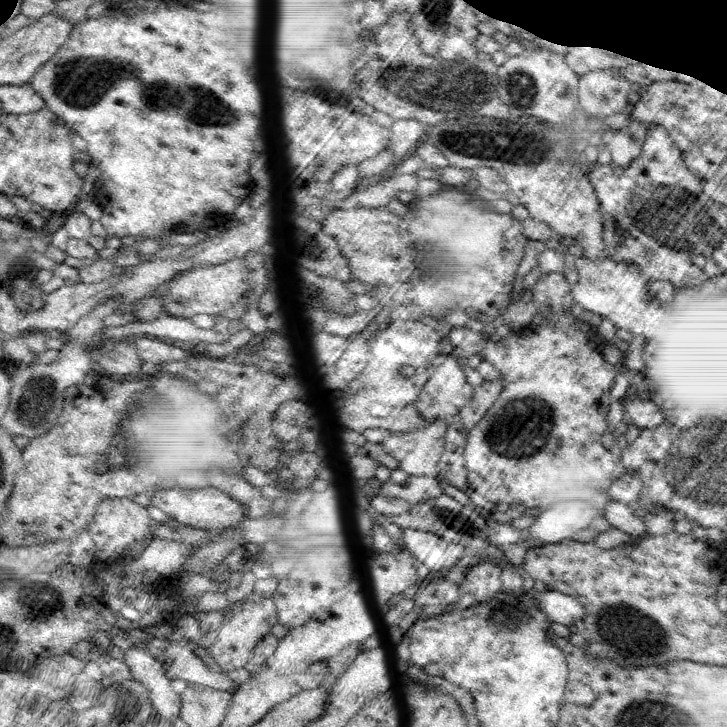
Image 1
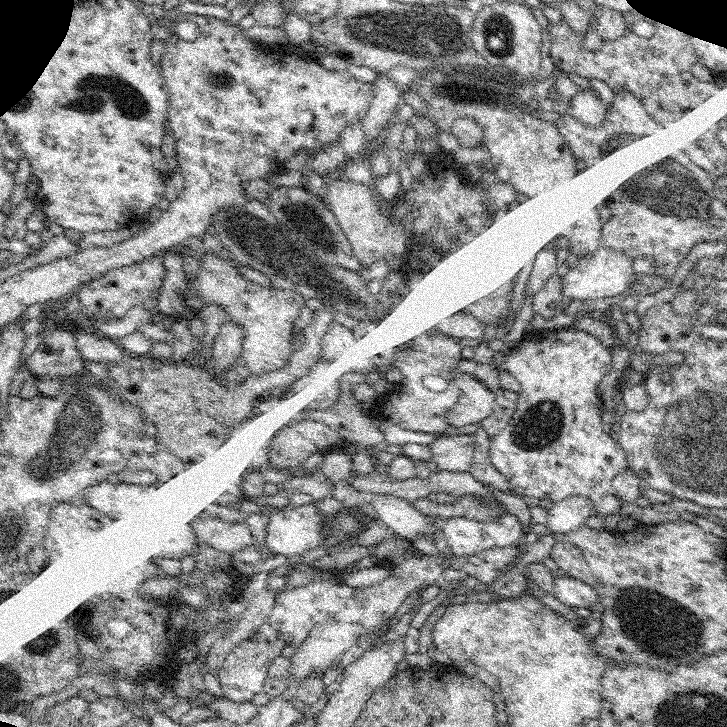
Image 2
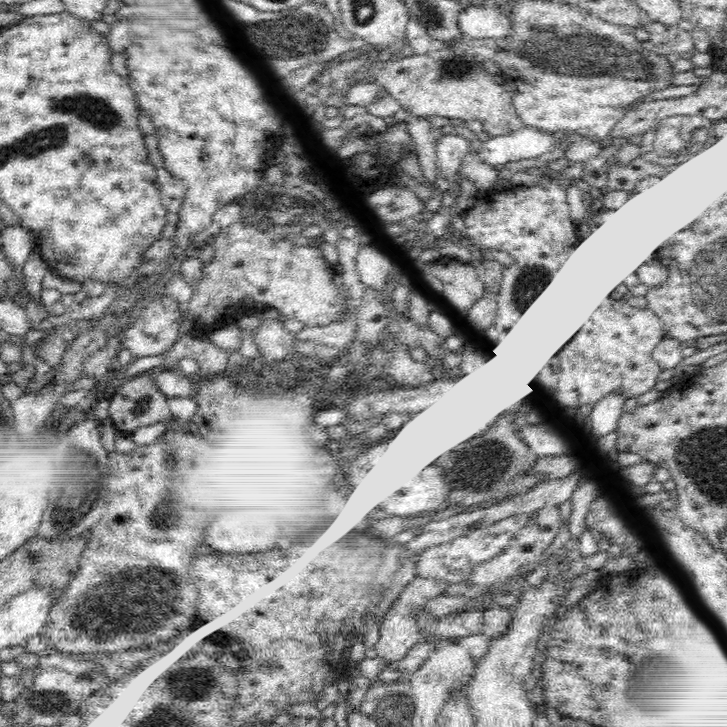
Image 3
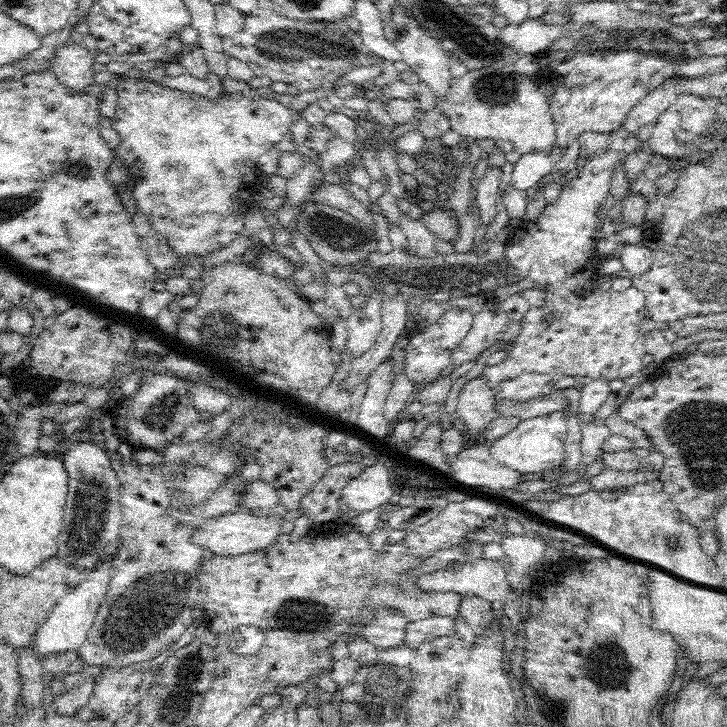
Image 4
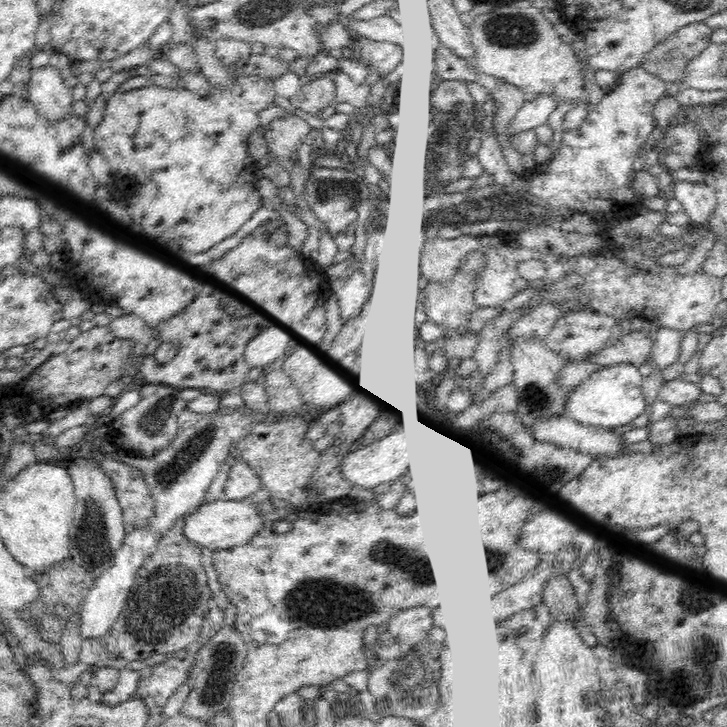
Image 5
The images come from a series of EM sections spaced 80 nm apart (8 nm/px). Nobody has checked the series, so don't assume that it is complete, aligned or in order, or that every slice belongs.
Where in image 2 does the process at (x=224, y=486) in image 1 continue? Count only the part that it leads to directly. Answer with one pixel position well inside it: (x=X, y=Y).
(x=231, y=540)

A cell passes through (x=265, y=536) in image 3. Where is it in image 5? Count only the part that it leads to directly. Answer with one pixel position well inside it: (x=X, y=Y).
(x=221, y=524)

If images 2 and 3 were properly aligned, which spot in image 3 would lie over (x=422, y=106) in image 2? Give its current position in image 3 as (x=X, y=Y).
(x=317, y=97)

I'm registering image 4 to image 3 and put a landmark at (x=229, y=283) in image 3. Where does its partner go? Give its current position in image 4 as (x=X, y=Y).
(x=221, y=337)

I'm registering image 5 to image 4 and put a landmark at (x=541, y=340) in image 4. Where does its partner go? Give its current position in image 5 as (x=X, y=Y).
(x=593, y=280)

